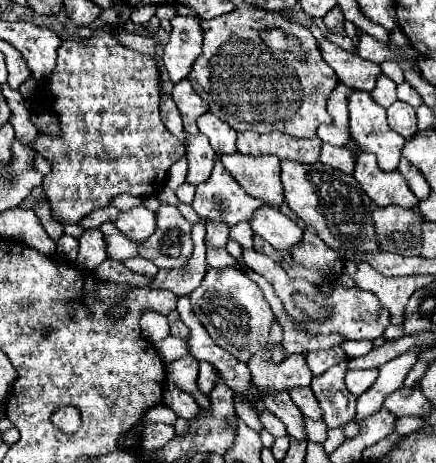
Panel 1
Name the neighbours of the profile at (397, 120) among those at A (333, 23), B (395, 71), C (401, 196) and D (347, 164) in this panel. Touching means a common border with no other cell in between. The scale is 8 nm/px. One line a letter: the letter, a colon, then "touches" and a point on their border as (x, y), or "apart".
A: apart
B: apart
C: apart
D: apart

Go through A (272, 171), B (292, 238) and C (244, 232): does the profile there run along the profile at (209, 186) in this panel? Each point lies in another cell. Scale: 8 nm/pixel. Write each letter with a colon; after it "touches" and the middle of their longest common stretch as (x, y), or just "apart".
A: touches (238, 182)
B: touches (256, 211)
C: touches (239, 222)

